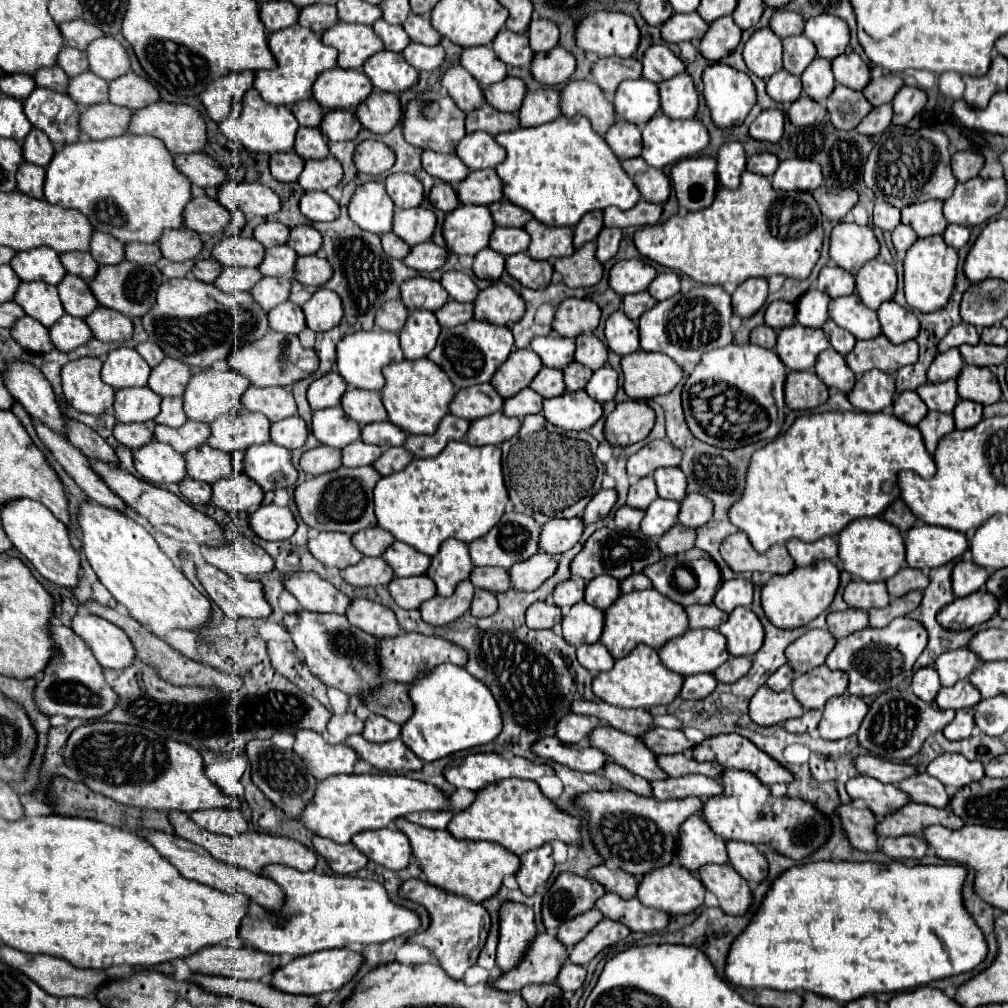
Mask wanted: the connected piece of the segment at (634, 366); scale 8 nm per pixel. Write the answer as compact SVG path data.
M631 352L621 358L623 390L629 398L647 400L671 392L683 378L683 370L657 352Z

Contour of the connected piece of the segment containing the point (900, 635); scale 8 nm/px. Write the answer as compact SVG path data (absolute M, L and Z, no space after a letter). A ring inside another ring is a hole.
M903 616L903 618L895 618L885 628L867 626L843 640L837 640L825 664L831 670L847 672L849 694L869 696L869 694L879 694L889 688L895 688L903 678L907 678L907 674L911 674L911 668L925 646L927 646L925 626L909 616Z

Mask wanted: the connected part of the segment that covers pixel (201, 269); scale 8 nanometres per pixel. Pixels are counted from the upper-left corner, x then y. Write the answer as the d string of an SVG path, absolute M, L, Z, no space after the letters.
M207 258L207 260L197 260L195 266L191 268L193 276L197 280L205 280L205 282L213 282L219 272L221 272L221 264L215 258Z

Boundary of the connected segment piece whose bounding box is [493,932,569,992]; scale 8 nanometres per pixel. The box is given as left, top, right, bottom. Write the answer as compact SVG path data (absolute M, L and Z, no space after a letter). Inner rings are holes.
M543 932L535 938L531 952L527 952L527 960L523 960L523 964L519 964L515 972L501 974L501 978L493 980L495 988L519 992L529 984L551 984L567 962L567 956L567 948L555 936Z

